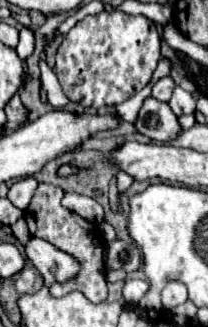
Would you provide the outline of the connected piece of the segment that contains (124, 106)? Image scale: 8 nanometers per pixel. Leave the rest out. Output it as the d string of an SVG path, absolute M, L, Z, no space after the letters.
M151 82L145 90L141 90L139 94L135 94L129 102L125 100L125 102L121 102L121 104L113 106L113 108L105 106L105 108L101 108L99 112L101 112L101 114L113 114L111 110L117 110L117 112L115 112L115 116L121 116L121 120L125 120L125 122L133 124L133 122L135 122L135 118L137 118L139 108L141 108L141 104L143 104L143 100L145 100L145 98L149 96L149 92L151 92L151 86L153 86L153 82Z

